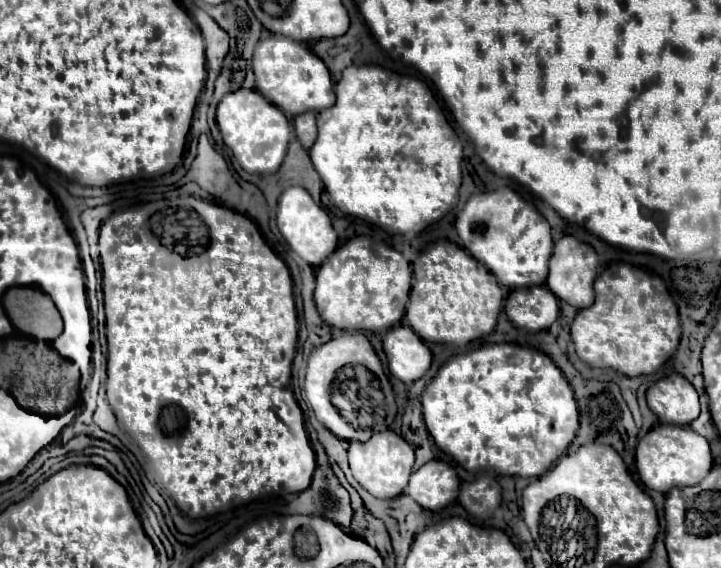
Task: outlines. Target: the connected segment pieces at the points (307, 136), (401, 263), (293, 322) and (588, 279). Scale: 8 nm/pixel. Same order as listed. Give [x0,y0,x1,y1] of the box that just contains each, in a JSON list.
[[293,112,317,148],[315,236,411,330],[99,198,316,518],[547,236,597,308]]

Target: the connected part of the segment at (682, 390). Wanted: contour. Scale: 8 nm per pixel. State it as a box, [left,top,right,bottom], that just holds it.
[647,374,699,424]

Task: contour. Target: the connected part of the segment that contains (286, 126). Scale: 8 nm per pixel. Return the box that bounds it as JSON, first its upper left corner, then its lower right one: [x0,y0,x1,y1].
[217,90,291,174]

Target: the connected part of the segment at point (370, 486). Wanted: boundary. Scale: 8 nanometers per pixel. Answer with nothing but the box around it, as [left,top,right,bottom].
[349,430,415,500]

